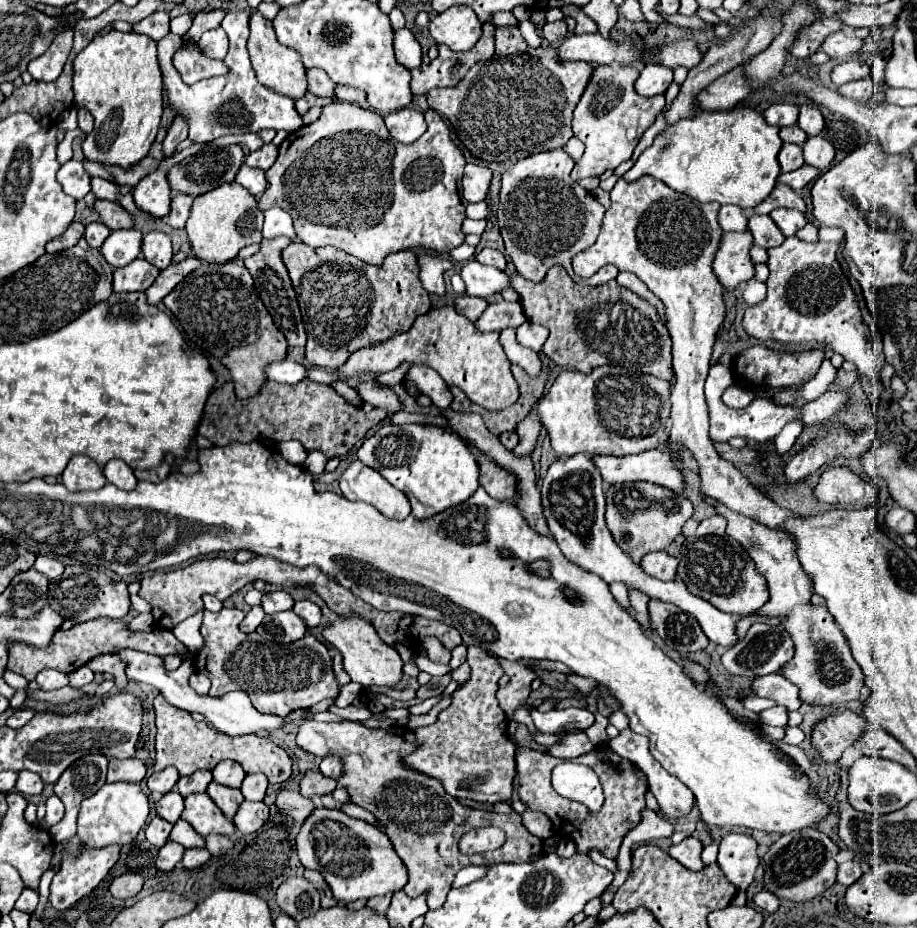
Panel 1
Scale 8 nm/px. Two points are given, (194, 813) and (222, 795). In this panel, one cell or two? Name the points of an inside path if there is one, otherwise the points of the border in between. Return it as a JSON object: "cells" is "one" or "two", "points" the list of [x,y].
{"cells":"two","points":[[206,793],[214,801],[214,804],[216,804],[216,806],[218,806],[218,808],[220,808],[220,810],[230,820],[233,820]]}

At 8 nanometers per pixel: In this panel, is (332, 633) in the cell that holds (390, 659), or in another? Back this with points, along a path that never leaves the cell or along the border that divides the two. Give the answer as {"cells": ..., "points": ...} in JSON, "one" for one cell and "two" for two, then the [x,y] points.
{"cells":"one","points":[[362,646]]}

